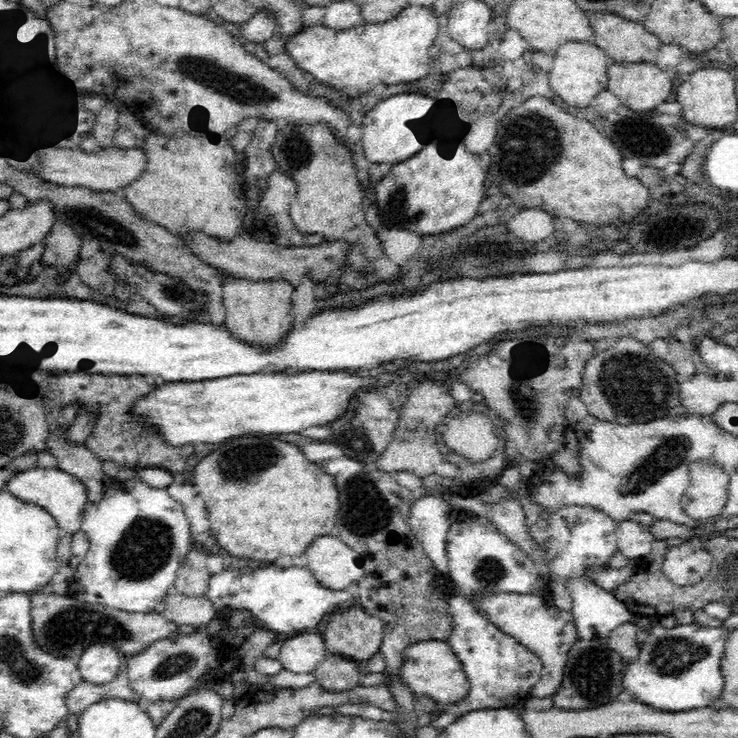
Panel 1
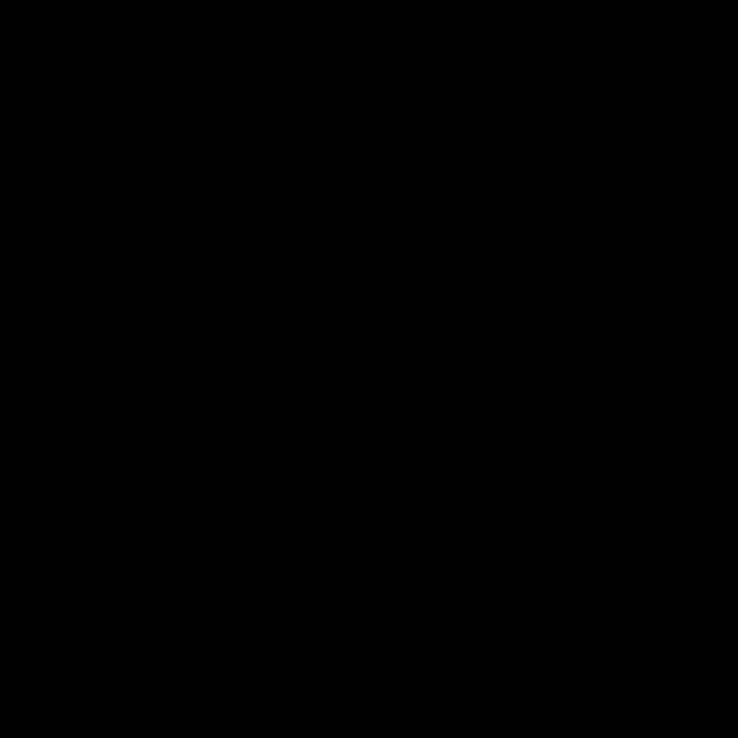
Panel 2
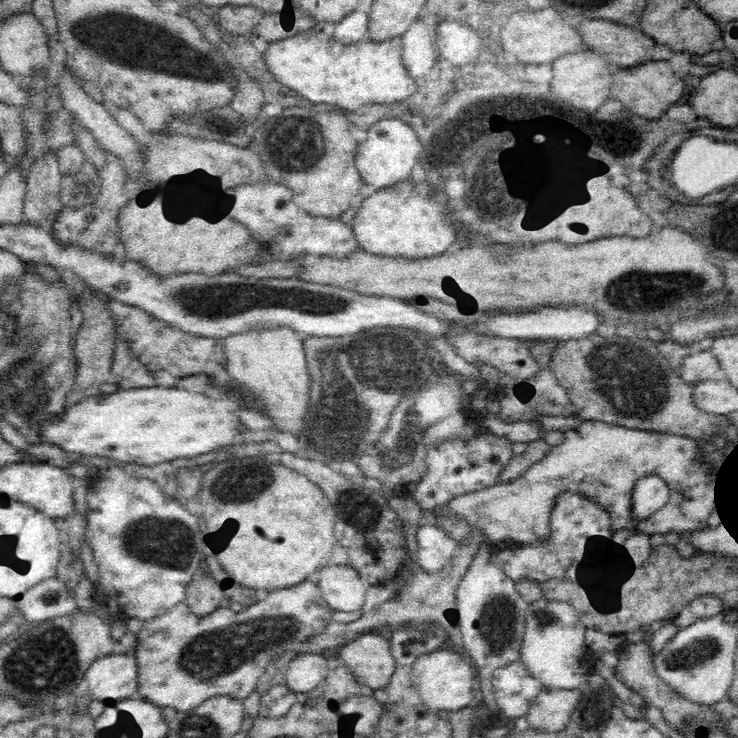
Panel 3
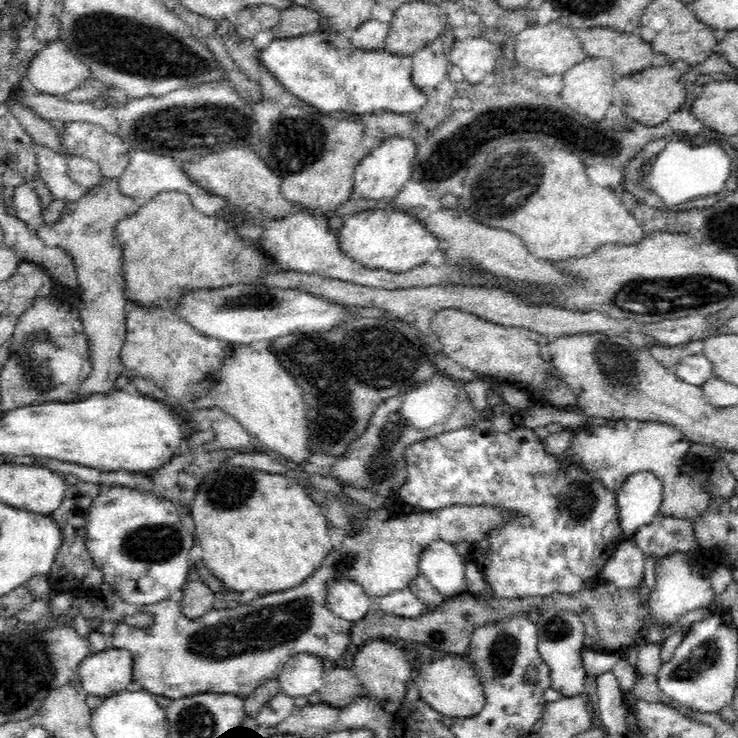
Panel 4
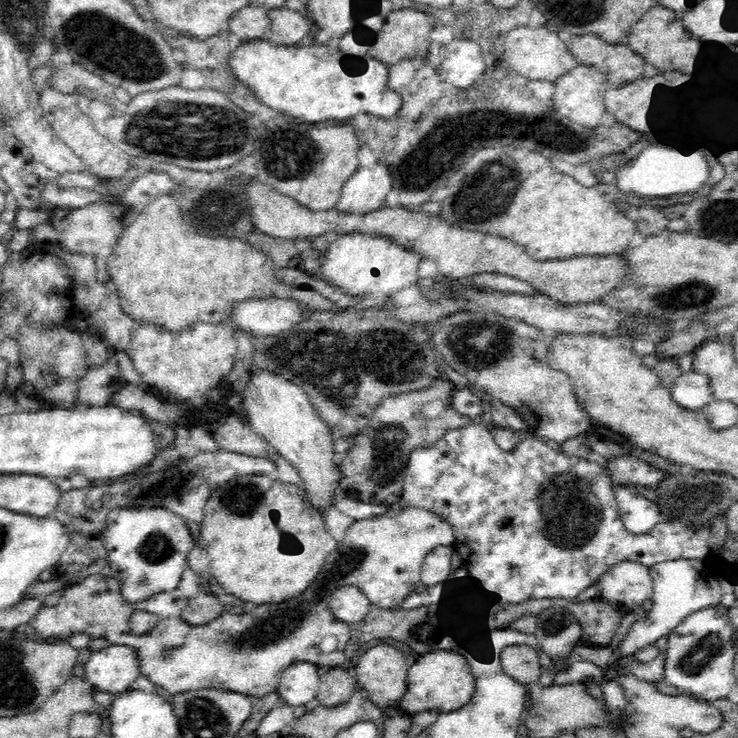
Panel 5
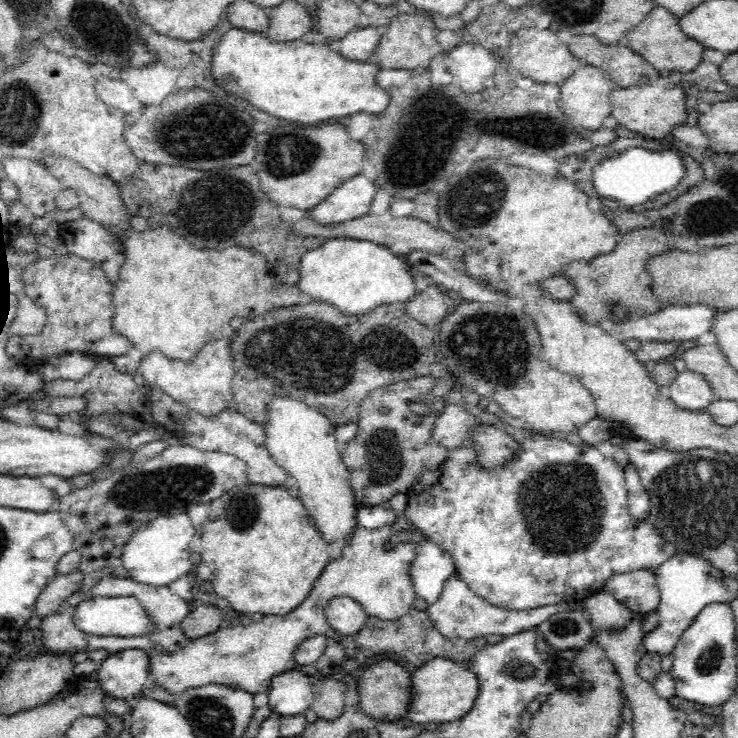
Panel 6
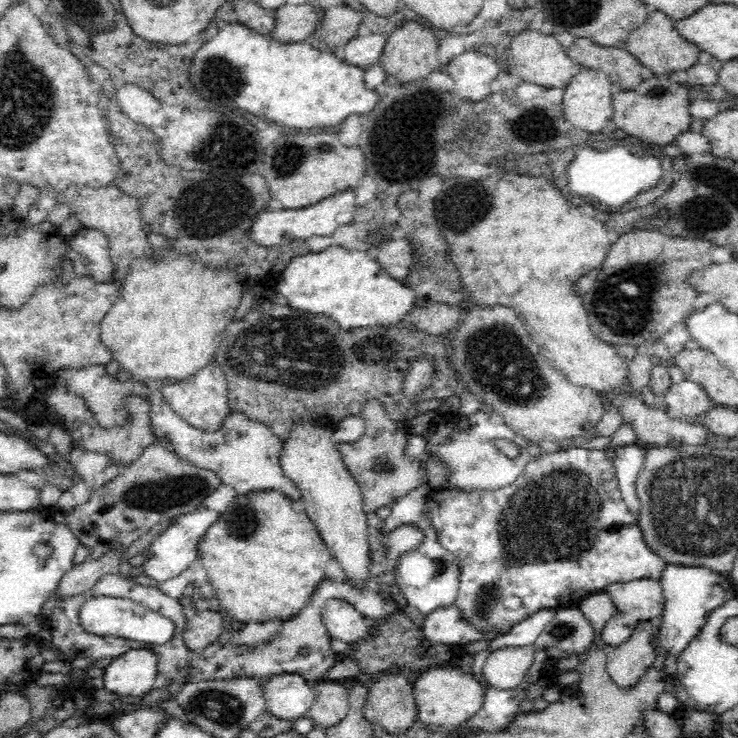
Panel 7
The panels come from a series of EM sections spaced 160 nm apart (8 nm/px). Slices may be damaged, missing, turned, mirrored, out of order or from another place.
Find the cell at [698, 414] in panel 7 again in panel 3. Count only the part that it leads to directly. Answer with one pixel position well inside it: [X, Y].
[703, 366]

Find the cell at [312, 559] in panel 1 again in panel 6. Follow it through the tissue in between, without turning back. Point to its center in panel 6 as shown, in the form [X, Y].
[346, 617]

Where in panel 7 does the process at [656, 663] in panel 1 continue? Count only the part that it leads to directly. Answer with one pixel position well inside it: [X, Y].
[719, 676]

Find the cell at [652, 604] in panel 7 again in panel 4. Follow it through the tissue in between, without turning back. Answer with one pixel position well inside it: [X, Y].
[627, 567]

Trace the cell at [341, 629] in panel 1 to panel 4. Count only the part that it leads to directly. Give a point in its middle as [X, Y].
[384, 669]

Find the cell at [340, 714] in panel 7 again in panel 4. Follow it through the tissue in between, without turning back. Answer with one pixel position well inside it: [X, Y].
[341, 686]

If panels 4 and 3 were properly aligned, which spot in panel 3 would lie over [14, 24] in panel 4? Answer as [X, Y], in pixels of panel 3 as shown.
[0, 9]

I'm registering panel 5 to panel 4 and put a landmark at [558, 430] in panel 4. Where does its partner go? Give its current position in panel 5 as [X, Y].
[560, 445]

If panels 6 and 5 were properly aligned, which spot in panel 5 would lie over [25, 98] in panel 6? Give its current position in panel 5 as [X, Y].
[21, 101]

